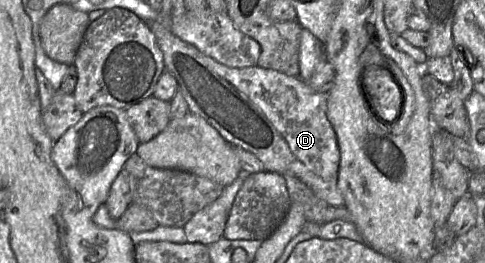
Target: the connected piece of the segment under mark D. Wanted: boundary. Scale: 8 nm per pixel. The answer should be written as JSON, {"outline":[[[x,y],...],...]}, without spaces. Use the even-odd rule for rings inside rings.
{"outline":[[[159,21],[148,24],[162,51],[165,70],[176,78],[178,91],[187,103],[188,112],[207,121],[234,147],[253,154],[262,162],[264,171],[293,176],[329,205],[346,209],[337,185],[340,151],[336,133],[327,116],[328,94],[316,92],[301,78],[288,76],[277,70],[257,66],[227,67],[174,36]]]}

